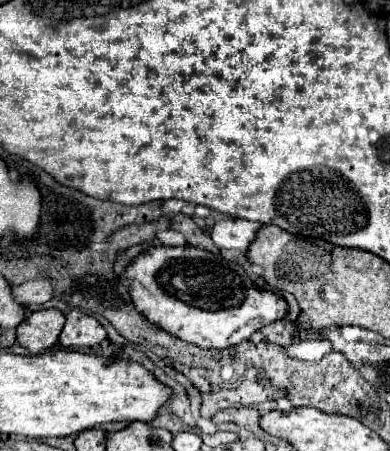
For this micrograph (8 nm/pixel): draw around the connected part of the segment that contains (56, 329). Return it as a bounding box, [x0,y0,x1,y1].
[18,309,64,353]

